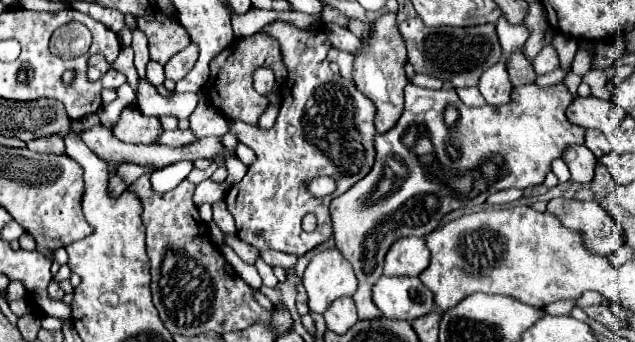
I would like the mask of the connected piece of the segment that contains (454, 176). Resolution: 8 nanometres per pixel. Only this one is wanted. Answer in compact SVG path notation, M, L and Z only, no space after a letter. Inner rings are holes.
M536 82L516 86L512 90L512 98L504 106L480 106L468 108L462 104L454 90L428 90L408 84L404 88L404 112L394 128L386 134L374 138L376 146L376 162L368 176L356 182L348 192L334 198L330 204L332 224L334 224L334 240L336 248L344 254L344 258L354 266L358 278L358 290L354 294L354 302L358 308L360 320L382 316L382 312L372 304L372 286L382 276L382 264L388 248L402 236L426 236L440 226L440 220L458 208L474 208L486 202L486 198L504 188L528 188L544 182L544 174L550 172L550 164L554 158L560 158L568 146L584 142L584 128L574 126L566 120L564 112L570 106L574 96L564 86L564 82L540 88ZM454 104L458 110L458 120L452 128L444 124L444 108ZM388 224L388 232L378 238L376 260L372 268L366 266L366 246L364 240L370 232L378 232L378 226Z

